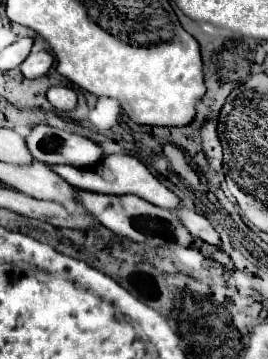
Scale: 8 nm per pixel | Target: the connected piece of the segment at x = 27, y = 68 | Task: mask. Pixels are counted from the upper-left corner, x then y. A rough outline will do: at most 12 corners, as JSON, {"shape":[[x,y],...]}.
{"shape":[[37,36],[28,59],[20,65],[26,79],[38,79],[52,67],[44,39]]}

